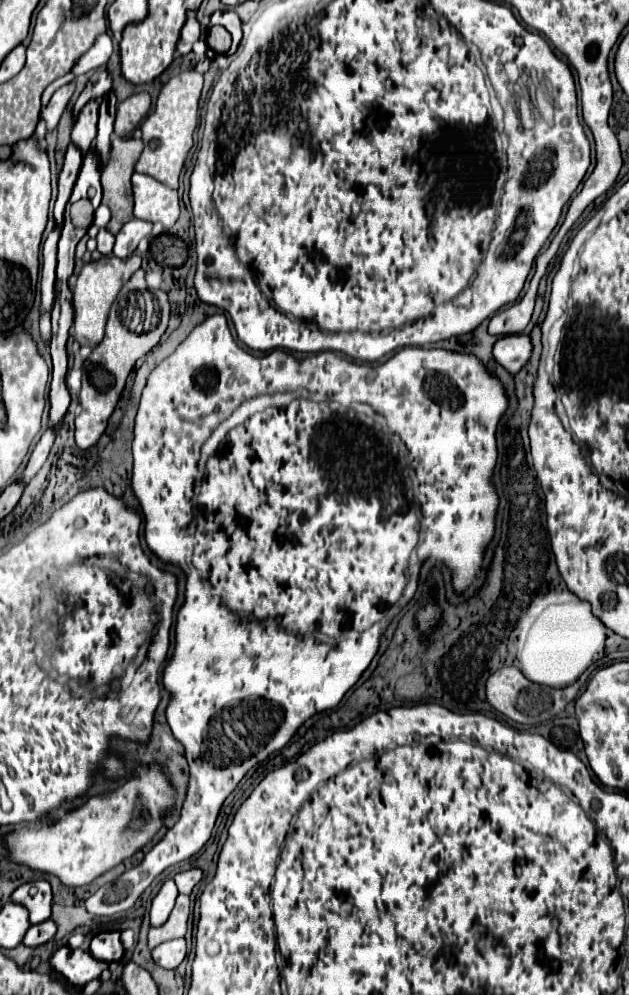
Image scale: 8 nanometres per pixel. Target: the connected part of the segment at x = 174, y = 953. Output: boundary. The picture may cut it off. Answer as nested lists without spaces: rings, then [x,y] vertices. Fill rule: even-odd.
[[[174,939],[158,945],[156,949],[152,949],[152,957],[156,965],[164,969],[176,969],[186,957],[186,939]]]

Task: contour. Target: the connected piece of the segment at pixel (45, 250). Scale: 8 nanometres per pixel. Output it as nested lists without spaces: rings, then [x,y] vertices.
[[[54,227],[42,247],[42,303],[40,311],[50,311],[54,303],[54,283],[56,283],[56,243],[60,239],[60,227]]]

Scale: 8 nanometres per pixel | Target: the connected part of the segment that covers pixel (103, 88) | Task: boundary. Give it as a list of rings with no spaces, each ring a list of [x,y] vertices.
[[[98,69],[90,81],[86,83],[84,91],[80,93],[76,105],[74,105],[74,117],[78,115],[78,111],[90,101],[90,99],[100,99],[108,89],[112,89],[112,75],[108,73],[108,69]]]

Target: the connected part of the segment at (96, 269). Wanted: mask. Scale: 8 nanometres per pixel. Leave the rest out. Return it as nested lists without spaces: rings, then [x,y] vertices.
[[[130,255],[126,259],[118,259],[118,257],[102,257],[98,261],[90,261],[82,267],[76,287],[74,287],[74,295],[72,295],[72,307],[74,307],[74,323],[72,329],[76,333],[76,341],[80,345],[88,345],[88,347],[96,347],[102,337],[104,337],[104,325],[108,319],[108,311],[116,299],[116,295],[120,293],[122,285],[130,279],[130,275],[134,275],[140,269],[142,259],[138,255]]]

